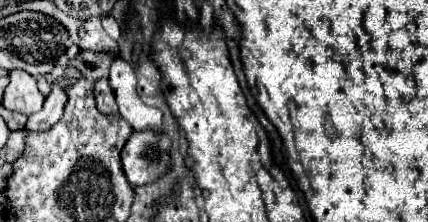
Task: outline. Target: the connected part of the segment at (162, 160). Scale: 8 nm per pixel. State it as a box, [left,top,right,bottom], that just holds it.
[120,129,172,187]

